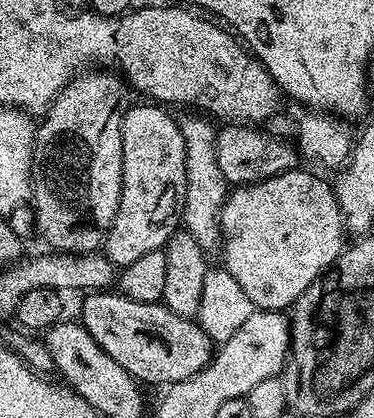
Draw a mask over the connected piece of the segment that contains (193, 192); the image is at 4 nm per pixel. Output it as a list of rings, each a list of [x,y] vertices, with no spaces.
[[[195,117],[199,119],[183,119],[179,124],[181,133],[185,137],[185,177],[187,188],[183,194],[183,214],[181,223],[185,230],[191,234],[193,241],[201,245],[201,249],[208,253],[218,252],[221,247],[221,232],[219,230],[219,214],[223,203],[229,194],[227,178],[221,173],[221,165],[217,165],[217,153],[215,152],[216,128],[211,128],[212,120],[207,117]]]

